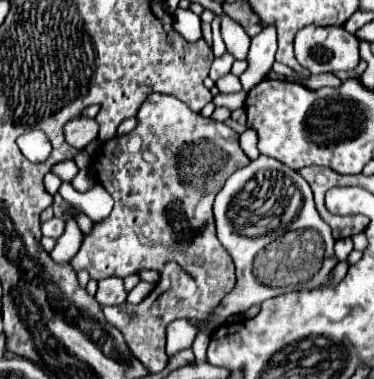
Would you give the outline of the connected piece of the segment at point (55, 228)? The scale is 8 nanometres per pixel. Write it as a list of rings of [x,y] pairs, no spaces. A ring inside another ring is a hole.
[[[52,217],[50,221],[46,221],[46,223],[42,225],[42,233],[44,233],[46,237],[54,237],[54,239],[58,239],[58,237],[64,233],[64,227],[66,227],[66,221],[64,221],[64,219]]]

